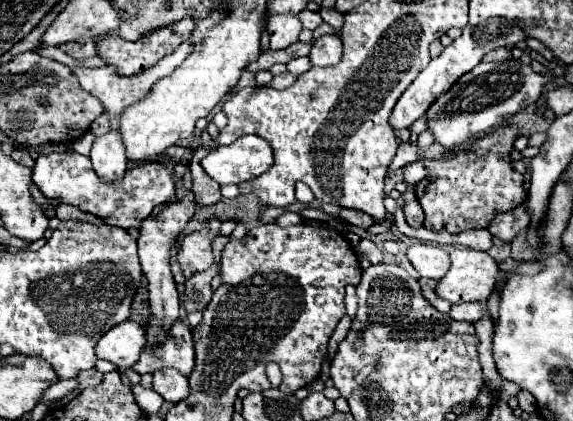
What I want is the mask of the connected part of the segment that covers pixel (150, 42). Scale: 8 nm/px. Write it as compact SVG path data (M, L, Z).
M185 17L183 21L179 21L179 23L175 23L175 25L167 27L167 29L159 29L159 33L151 33L151 37L145 37L143 41L127 43L127 41L123 41L119 37L107 37L97 45L97 51L99 51L99 57L103 57L109 65L117 67L119 75L135 75L135 73L141 73L143 69L155 65L161 57L173 53L183 41L187 41L193 27L195 27L195 21L191 17Z

